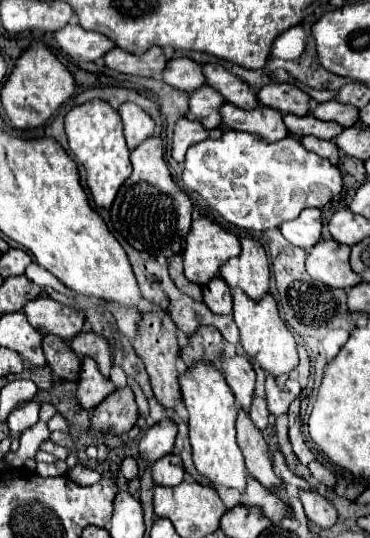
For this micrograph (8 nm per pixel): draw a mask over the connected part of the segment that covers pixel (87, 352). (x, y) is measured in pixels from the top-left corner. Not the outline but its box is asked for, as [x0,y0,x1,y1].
[69,331,111,377]

